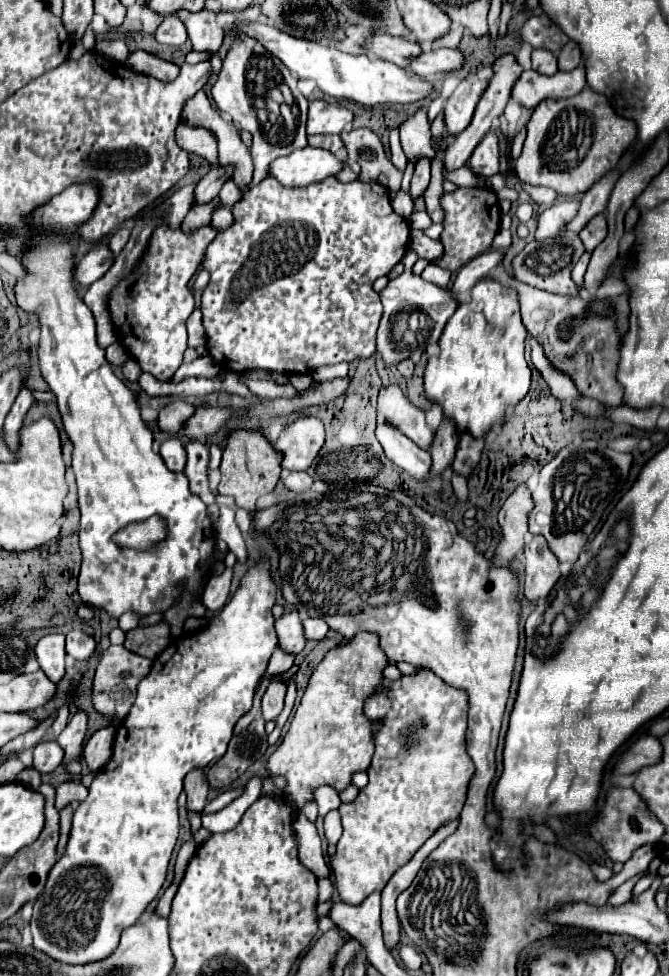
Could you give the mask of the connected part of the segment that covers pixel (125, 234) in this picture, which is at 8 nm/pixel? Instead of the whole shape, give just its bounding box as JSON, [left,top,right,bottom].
[110,227,130,255]

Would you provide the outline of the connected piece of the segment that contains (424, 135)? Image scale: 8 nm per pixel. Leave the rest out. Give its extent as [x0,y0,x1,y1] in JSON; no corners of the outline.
[400,109,436,159]

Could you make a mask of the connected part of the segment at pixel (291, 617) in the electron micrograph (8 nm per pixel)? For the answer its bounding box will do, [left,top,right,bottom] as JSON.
[276,611,306,653]

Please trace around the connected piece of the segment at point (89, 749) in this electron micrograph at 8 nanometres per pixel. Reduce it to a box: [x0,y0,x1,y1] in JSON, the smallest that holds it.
[84,727,116,773]

